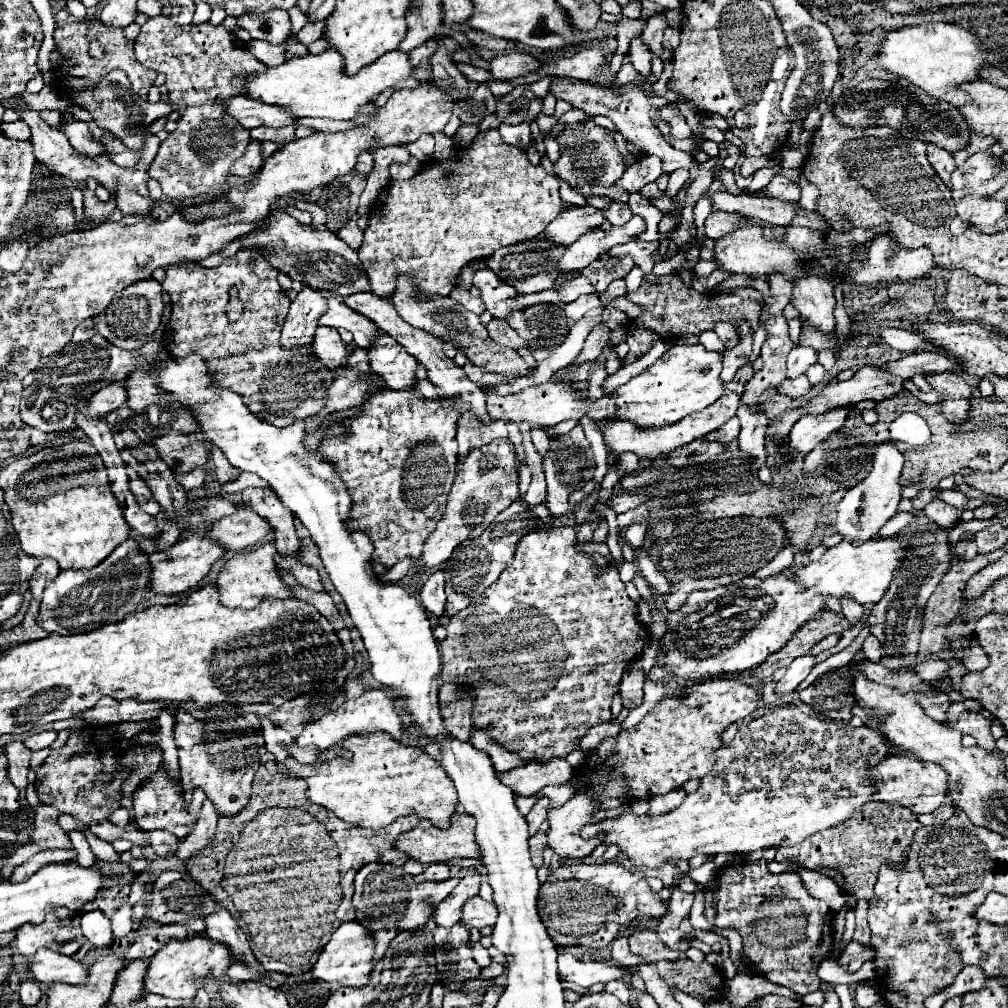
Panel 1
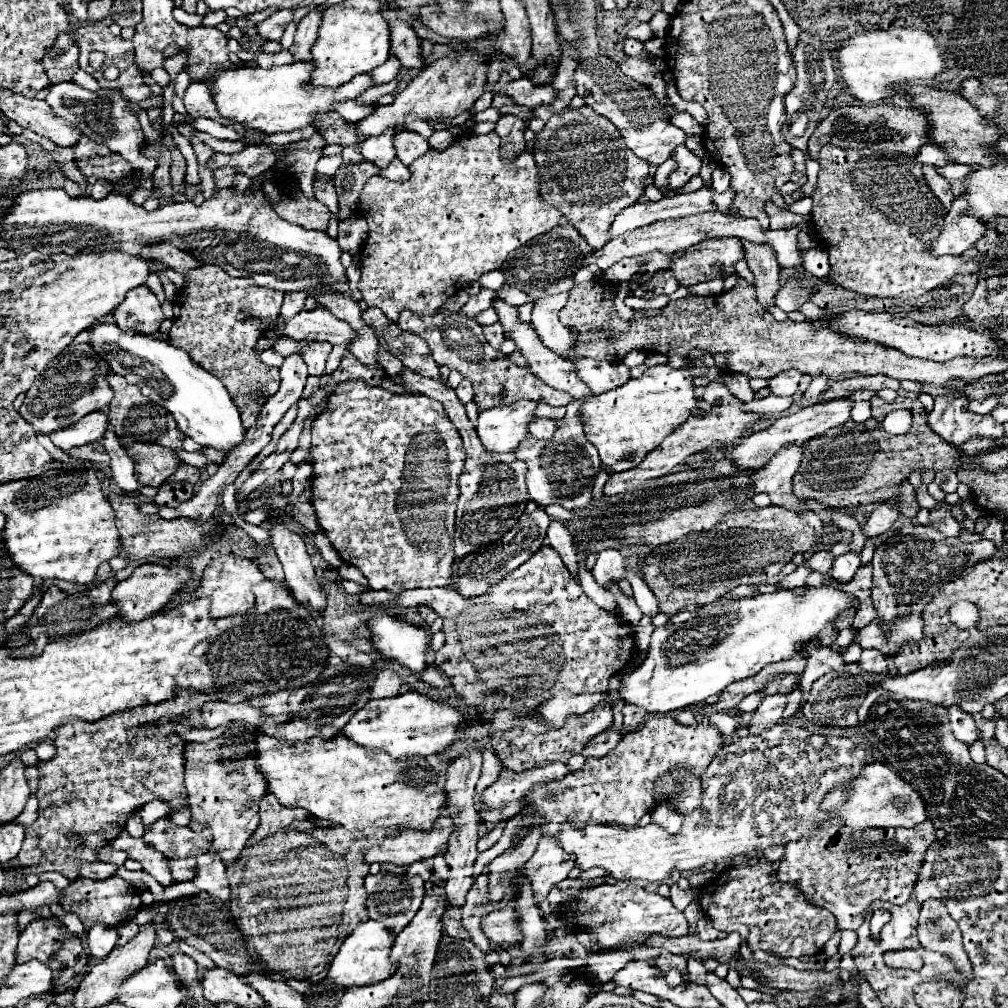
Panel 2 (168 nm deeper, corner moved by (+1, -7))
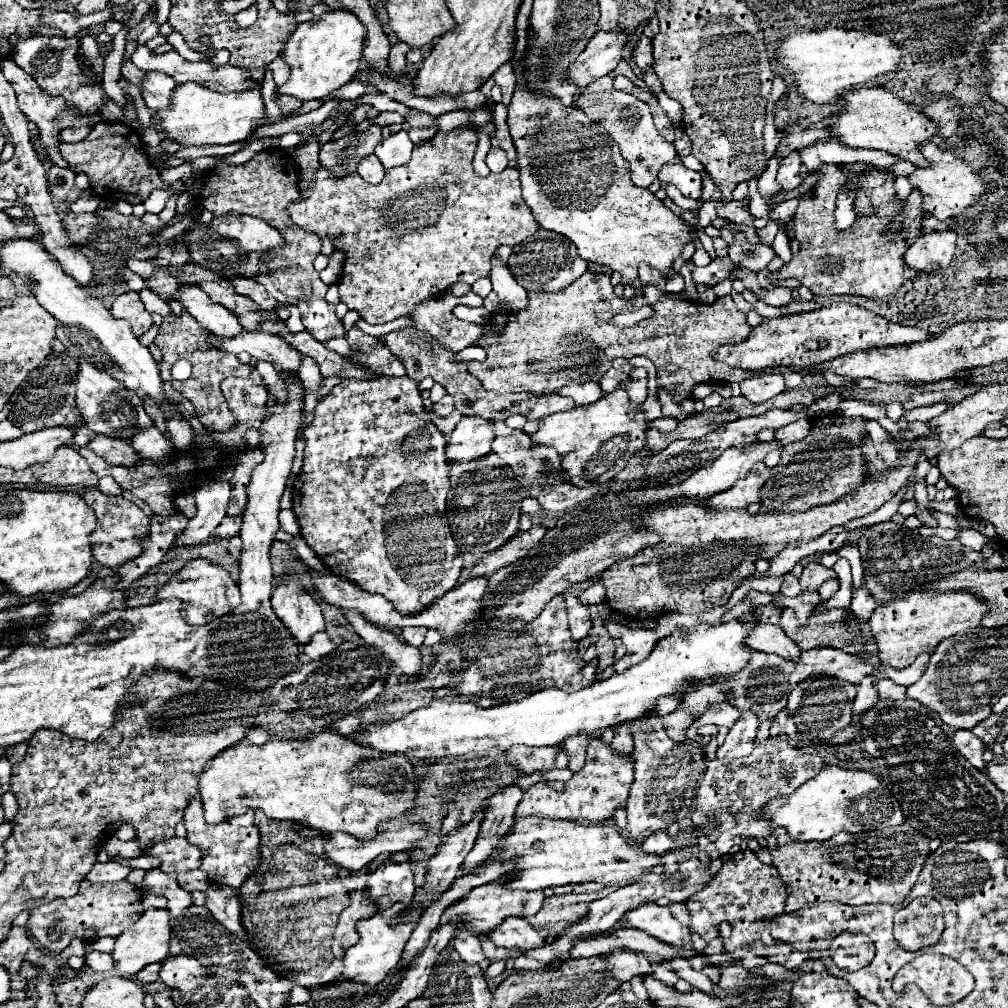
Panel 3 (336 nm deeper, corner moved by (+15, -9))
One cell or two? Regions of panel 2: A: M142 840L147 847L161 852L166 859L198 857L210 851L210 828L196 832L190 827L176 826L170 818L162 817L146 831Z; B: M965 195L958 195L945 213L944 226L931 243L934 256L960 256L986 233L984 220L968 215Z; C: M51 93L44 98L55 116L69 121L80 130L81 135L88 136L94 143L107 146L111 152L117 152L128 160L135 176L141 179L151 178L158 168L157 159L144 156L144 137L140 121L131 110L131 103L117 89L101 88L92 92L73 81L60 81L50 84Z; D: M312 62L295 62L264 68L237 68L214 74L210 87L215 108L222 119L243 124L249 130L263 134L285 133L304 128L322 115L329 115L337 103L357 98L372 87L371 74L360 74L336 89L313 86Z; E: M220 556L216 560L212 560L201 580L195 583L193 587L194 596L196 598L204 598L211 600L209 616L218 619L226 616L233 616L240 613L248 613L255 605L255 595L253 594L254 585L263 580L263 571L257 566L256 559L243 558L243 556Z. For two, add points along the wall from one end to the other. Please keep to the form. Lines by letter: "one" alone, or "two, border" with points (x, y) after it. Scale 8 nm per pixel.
A: one
B: one
C: one
D: one
E: one

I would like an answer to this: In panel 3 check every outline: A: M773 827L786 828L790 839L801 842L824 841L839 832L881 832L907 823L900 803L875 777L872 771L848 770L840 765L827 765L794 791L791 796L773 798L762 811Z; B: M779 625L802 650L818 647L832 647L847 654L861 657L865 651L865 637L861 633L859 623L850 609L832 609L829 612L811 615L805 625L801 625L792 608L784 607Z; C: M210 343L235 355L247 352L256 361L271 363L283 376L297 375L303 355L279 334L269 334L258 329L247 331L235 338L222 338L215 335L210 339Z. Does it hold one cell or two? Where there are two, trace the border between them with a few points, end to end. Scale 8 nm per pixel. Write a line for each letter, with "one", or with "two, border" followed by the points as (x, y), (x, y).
A: one
B: one
C: one

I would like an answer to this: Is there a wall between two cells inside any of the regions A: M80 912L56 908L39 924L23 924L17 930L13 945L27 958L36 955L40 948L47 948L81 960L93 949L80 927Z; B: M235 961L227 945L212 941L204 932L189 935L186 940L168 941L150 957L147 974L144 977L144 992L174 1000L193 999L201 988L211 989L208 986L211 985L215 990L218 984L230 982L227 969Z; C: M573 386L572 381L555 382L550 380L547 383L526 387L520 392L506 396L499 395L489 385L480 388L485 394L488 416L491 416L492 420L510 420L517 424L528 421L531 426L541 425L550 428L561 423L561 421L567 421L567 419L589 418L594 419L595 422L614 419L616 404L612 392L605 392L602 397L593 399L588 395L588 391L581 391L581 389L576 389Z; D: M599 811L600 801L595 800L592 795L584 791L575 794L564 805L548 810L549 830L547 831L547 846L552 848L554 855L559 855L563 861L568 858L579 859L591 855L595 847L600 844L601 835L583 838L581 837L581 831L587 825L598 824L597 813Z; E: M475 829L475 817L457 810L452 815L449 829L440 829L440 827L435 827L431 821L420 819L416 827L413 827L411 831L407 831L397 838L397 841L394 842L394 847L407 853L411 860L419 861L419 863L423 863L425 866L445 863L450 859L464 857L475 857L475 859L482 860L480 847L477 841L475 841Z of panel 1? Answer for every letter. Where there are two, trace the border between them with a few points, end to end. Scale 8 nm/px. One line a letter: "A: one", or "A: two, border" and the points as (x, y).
A: one
B: one
C: one
D: one
E: one

